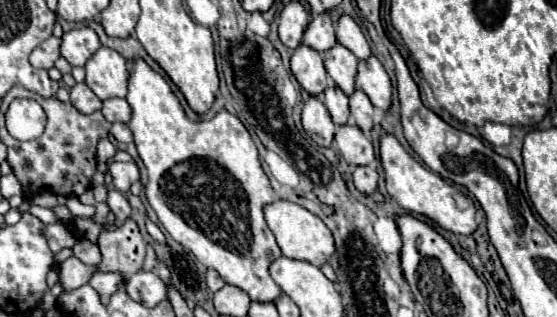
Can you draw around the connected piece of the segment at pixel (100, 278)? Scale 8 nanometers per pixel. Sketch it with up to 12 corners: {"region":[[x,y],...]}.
{"region":[[94,272],[88,284],[108,298],[122,288],[124,276],[116,272]]}

